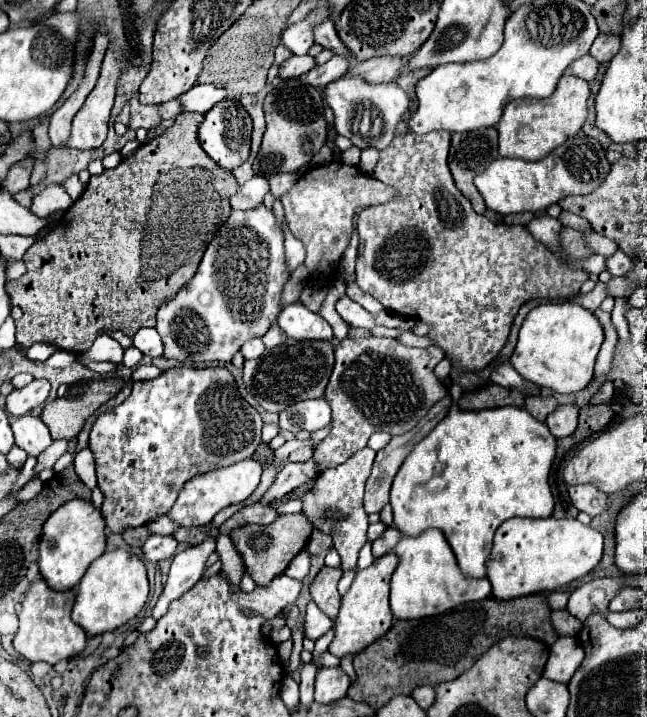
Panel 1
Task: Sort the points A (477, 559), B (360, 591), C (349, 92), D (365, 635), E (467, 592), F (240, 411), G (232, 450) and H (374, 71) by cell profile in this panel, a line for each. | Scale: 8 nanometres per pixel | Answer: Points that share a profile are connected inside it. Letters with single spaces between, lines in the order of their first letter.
A
B D
C
E
F G
H

